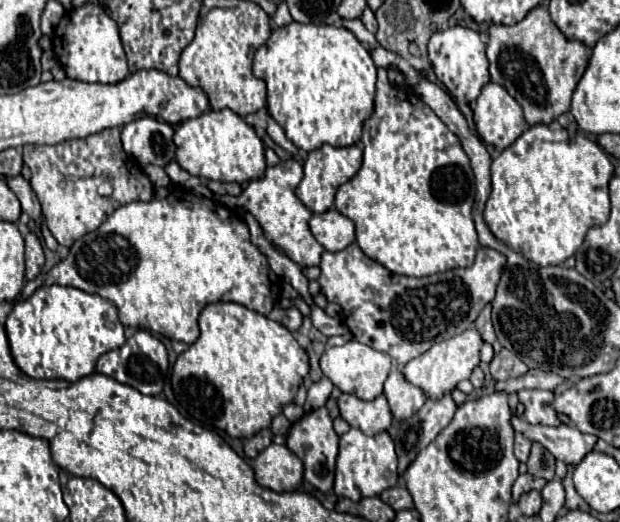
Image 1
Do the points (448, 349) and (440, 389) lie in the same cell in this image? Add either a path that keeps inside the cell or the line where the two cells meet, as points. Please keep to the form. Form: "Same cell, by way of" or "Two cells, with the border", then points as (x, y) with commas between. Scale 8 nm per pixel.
Same cell, by way of (446, 365)

